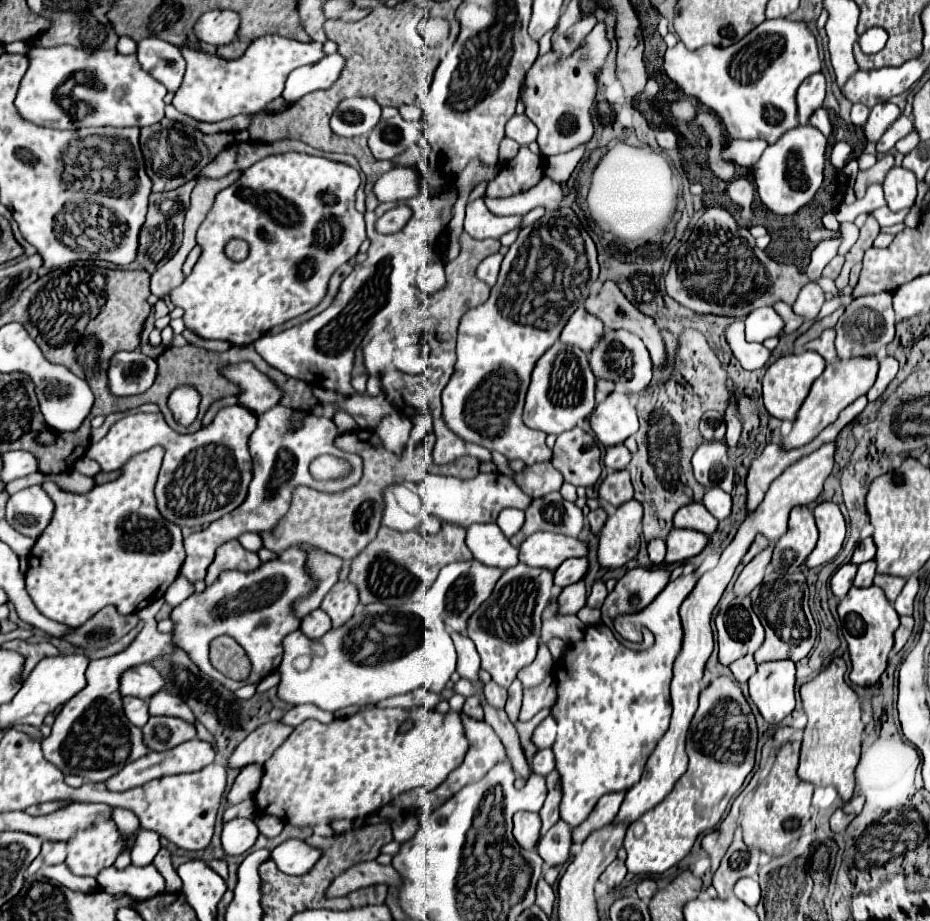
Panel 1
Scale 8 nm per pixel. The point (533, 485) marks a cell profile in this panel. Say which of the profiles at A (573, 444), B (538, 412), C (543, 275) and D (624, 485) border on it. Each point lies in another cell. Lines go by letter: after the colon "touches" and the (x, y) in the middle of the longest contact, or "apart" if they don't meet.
A: touches (557, 470)
B: apart
C: touches (537, 462)
D: apart

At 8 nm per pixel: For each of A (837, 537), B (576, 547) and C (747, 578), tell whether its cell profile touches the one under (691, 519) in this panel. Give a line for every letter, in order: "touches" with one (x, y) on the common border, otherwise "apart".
A: apart
B: apart
C: apart

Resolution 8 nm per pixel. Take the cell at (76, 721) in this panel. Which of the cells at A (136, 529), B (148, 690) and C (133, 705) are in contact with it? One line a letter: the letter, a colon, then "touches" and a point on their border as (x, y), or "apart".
A: touches (147, 605)
B: touches (124, 672)
C: touches (126, 715)

